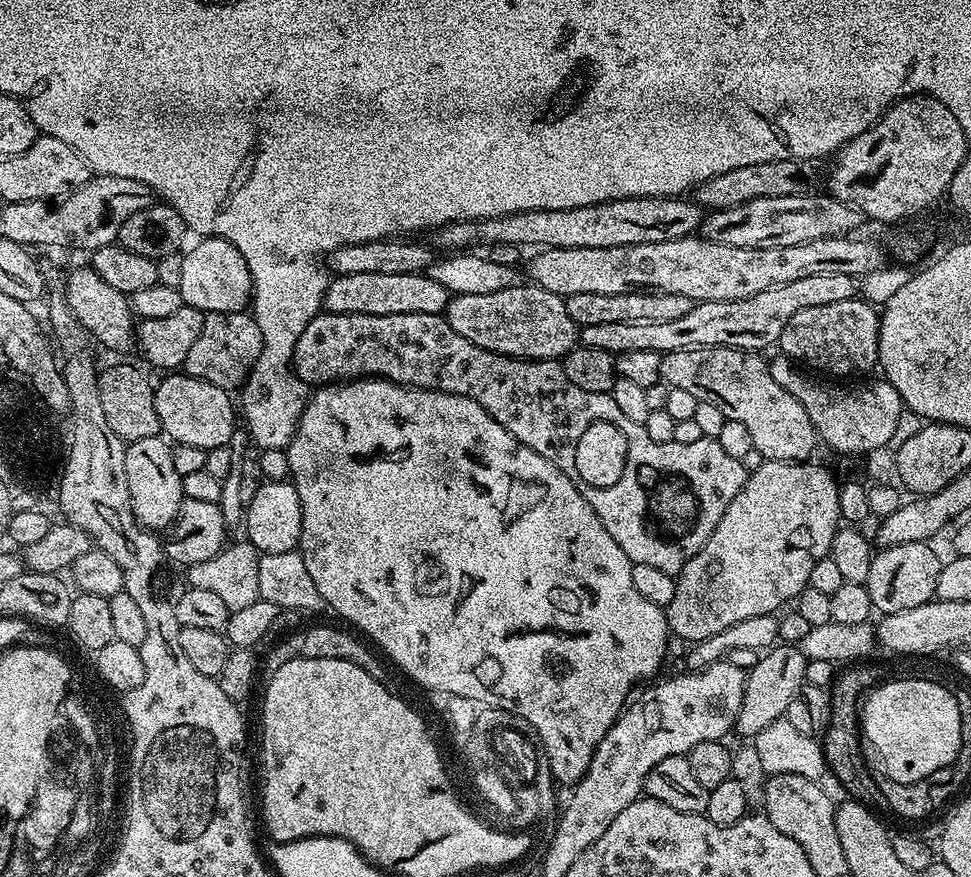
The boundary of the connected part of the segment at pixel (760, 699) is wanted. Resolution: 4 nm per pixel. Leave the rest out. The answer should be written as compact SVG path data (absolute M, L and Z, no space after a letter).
M777 643L761 655L754 667L747 669L744 681L742 706L736 715L735 731L741 732L744 738L755 738L759 732L766 730L770 722L781 719L790 706L790 698L798 694L805 683L808 659L804 651L794 644Z

